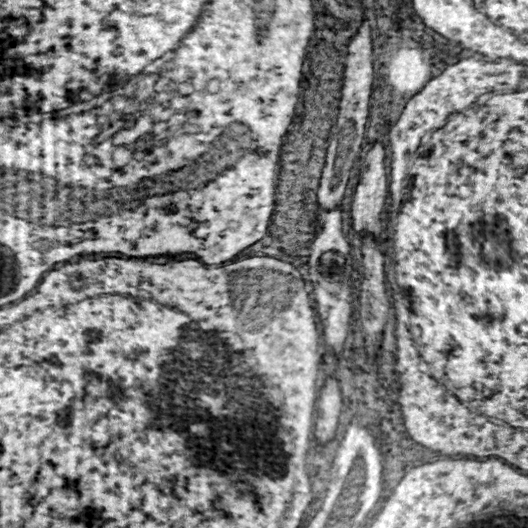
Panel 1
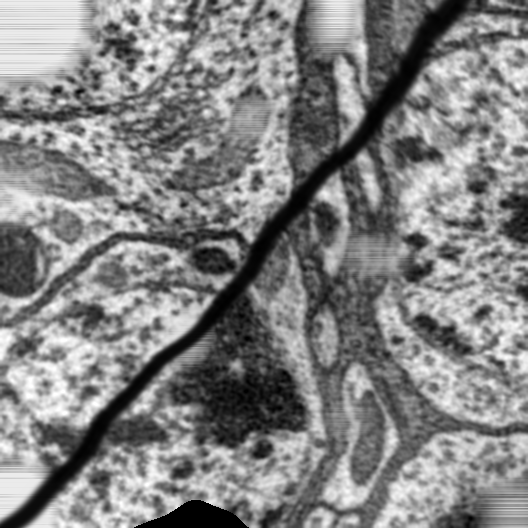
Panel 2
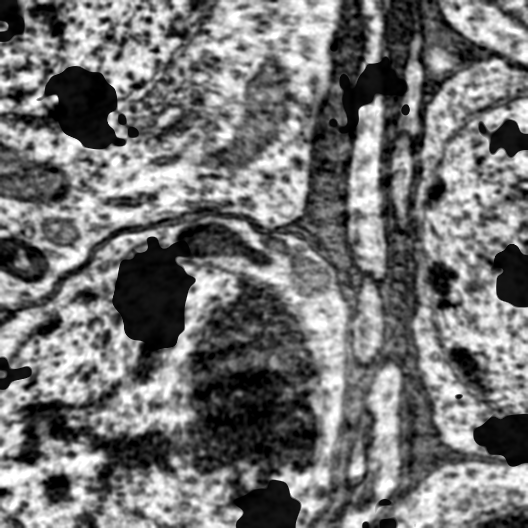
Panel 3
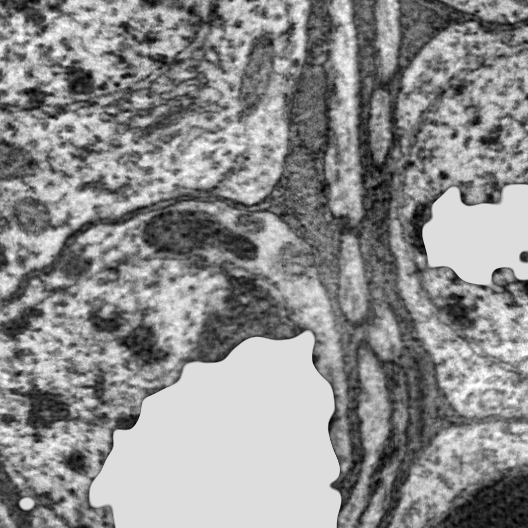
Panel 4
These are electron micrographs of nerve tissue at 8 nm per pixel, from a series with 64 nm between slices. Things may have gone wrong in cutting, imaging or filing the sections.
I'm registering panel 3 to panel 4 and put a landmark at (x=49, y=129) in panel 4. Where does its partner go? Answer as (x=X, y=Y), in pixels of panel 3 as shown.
(x=66, y=147)

